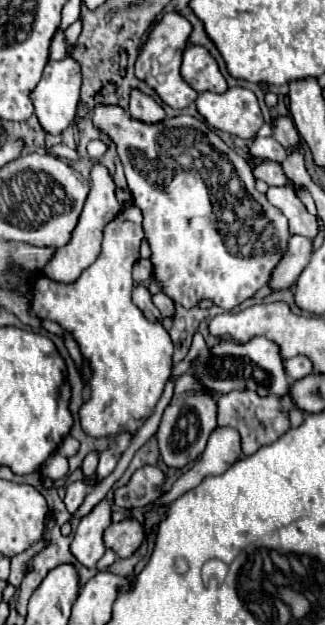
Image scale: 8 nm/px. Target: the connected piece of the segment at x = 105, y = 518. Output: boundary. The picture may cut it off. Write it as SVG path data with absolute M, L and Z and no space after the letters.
M108 499L100 501L86 517L80 519L80 525L74 533L74 541L70 545L72 555L80 565L94 569L98 559L104 555L104 531L112 523L112 503Z

